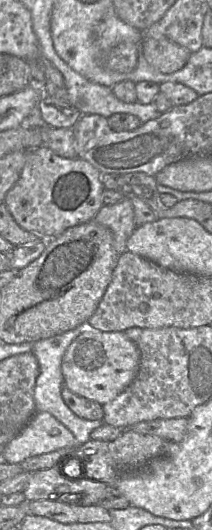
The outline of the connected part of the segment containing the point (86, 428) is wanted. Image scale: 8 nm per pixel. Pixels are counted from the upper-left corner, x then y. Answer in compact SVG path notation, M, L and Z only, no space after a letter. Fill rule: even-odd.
M83 325L73 330L32 343L32 353L37 358L40 369L34 389L34 399L37 411L51 414L74 435L77 443L80 445L89 441L92 431L104 424L102 420L85 420L78 417L70 410L62 398L62 389L64 387L61 369L62 360L69 345L82 331L84 331L84 329L85 326Z

